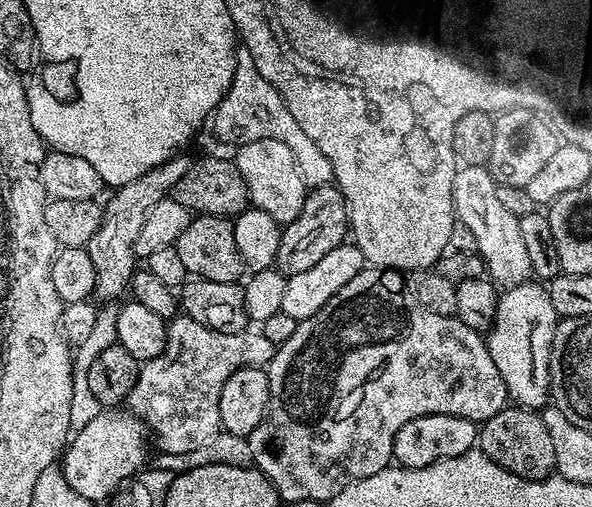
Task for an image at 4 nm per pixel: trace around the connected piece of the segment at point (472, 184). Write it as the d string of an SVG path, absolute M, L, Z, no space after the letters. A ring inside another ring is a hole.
M458 167L453 183L453 210L459 223L475 237L475 251L483 258L488 279L501 286L512 286L526 283L533 276L531 257L519 231L519 218L501 205L499 186L488 167Z

